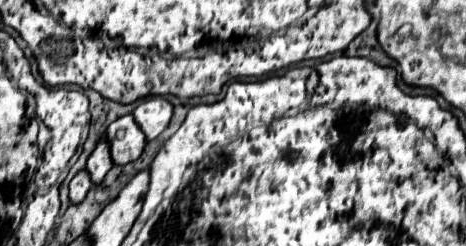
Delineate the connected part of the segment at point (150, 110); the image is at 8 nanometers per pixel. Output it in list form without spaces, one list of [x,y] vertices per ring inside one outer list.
[[[147,98],[133,110],[133,118],[143,130],[147,142],[155,140],[167,128],[171,114],[173,106],[163,98]]]

